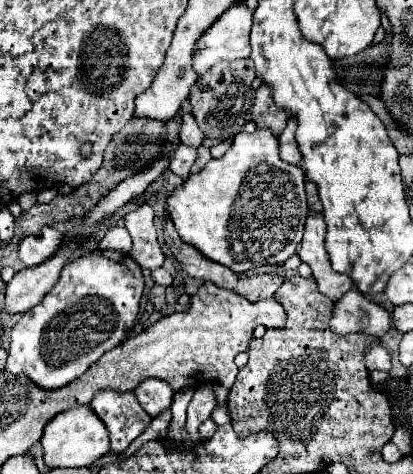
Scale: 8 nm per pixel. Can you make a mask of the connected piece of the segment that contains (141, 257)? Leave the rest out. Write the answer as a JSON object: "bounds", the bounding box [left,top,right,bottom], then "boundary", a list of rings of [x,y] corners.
{"bounds":[125,206,165,270],"boundary":[[[139,206],[125,216],[125,228],[133,238],[131,258],[145,270],[161,268],[165,262],[165,254],[157,242],[157,230],[154,226],[154,211],[151,206]]]}

